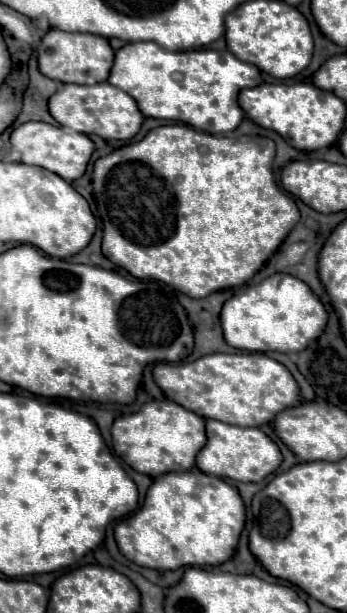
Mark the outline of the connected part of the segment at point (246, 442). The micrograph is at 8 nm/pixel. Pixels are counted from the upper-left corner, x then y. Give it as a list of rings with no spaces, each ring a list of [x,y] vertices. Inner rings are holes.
[[[207,419],[207,445],[197,455],[197,467],[203,473],[229,477],[235,481],[263,481],[283,461],[277,443],[257,427],[235,427],[217,419]]]

